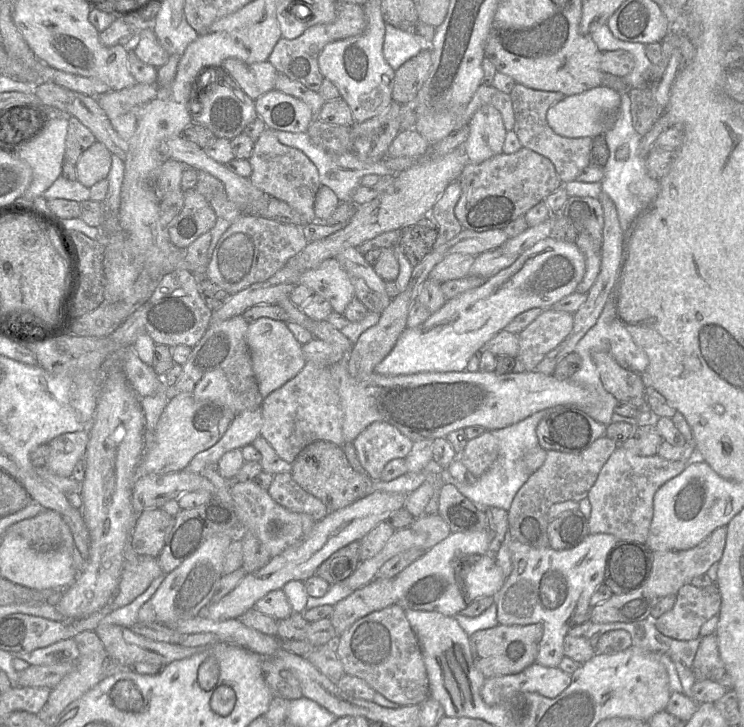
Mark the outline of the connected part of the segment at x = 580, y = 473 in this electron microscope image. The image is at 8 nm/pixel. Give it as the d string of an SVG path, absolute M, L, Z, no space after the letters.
M602 436L588 448L579 453L566 453L555 450L547 451L542 466L533 472L516 493L508 512L508 529L512 540L532 548L550 546L548 538L549 508L558 502L579 502L588 496L599 472L617 445L611 438Z

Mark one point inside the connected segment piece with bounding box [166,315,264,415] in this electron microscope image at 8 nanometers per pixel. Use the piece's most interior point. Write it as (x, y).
(219, 368)

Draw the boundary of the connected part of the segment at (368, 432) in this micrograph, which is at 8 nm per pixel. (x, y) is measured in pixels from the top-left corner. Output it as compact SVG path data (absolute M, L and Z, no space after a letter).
M375 421L367 426L352 442L364 473L372 480L380 480L388 462L405 458L413 441L393 425Z

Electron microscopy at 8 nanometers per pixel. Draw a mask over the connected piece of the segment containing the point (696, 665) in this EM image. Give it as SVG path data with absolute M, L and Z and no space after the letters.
M715 633L704 636L696 652L692 670L697 681L718 681L726 672L718 648L718 639Z

